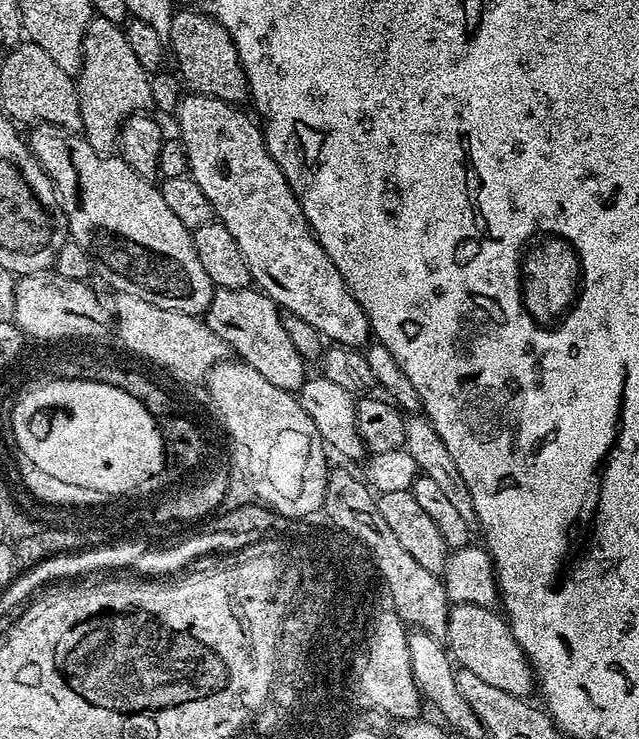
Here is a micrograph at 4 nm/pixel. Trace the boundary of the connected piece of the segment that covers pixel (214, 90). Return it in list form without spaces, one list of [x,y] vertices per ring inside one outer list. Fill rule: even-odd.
[[[199,10],[177,11],[172,18],[172,28],[168,31],[170,52],[176,55],[176,64],[183,83],[188,84],[193,93],[225,100],[227,104],[239,105],[247,101],[248,75],[240,64],[236,47],[228,31],[217,20]],[[172,40],[172,42],[171,42]],[[188,83],[188,84],[187,84]]]

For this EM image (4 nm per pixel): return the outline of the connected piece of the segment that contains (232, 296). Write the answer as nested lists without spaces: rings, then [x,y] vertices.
[[[249,286],[242,290],[226,290],[216,288],[212,293],[212,302],[206,313],[206,322],[222,342],[233,353],[237,352],[243,363],[249,364],[266,382],[278,386],[278,390],[299,393],[306,379],[306,361],[302,354],[290,342],[290,334],[286,334],[286,326],[282,326],[282,312],[276,301],[265,292]]]

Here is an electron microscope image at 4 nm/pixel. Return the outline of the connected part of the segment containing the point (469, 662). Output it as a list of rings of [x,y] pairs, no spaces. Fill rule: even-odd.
[[[452,604],[448,609],[447,636],[446,647],[463,671],[475,674],[497,690],[506,690],[506,694],[531,697],[534,692],[532,666],[522,646],[518,646],[507,619],[499,611],[477,604]]]

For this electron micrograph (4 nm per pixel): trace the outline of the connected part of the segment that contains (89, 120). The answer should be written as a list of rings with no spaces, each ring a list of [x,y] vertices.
[[[96,16],[92,21],[90,21],[90,23],[88,23],[88,29],[84,35],[84,63],[78,73],[76,89],[80,91],[80,126],[82,129],[83,139],[95,152],[97,152],[97,154],[99,154],[99,156],[113,155],[114,149],[120,143],[120,128],[124,125],[124,122],[128,117],[143,113],[145,110],[153,107],[150,72],[143,68],[142,63],[138,62],[137,55],[134,54],[134,51],[130,50],[130,44],[127,42],[125,29],[114,22],[106,22],[106,18],[102,18],[101,16]]]

